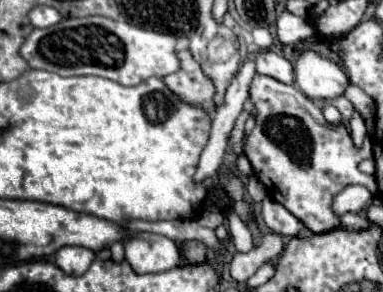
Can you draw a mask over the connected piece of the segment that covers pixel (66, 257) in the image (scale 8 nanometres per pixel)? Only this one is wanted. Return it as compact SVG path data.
M61 247L57 253L55 253L55 263L67 273L67 275L83 275L91 261L93 261L95 253L91 249L85 249L85 247Z

